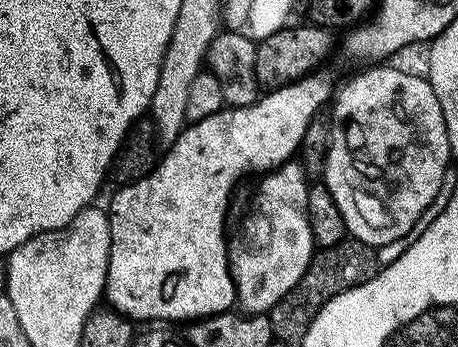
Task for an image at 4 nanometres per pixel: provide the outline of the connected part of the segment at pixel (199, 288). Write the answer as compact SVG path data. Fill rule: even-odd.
M322 73L308 75L300 81L290 79L282 83L282 87L267 90L260 98L257 96L247 103L240 103L244 105L229 113L221 112L206 123L187 130L173 145L167 146L165 153L168 154L157 160L150 175L119 186L112 202L106 205L112 236L104 284L107 304L136 323L191 323L202 317L213 317L215 313L229 312L236 301L236 285L228 264L230 245L227 240L224 242L224 216L228 213L232 188L247 173L263 175L293 160L311 134L308 132L316 116L327 105L329 108L344 83L340 75Z

